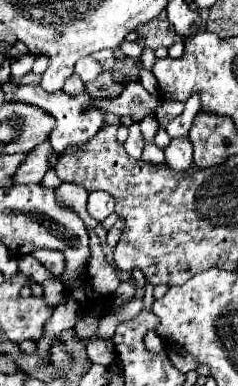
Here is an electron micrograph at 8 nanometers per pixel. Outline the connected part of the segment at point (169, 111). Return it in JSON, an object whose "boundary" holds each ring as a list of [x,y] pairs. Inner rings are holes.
{"boundary":[[[164,100],[156,109],[155,116],[160,126],[166,125],[172,119],[180,116],[184,110],[184,104],[176,104],[176,100]]]}

